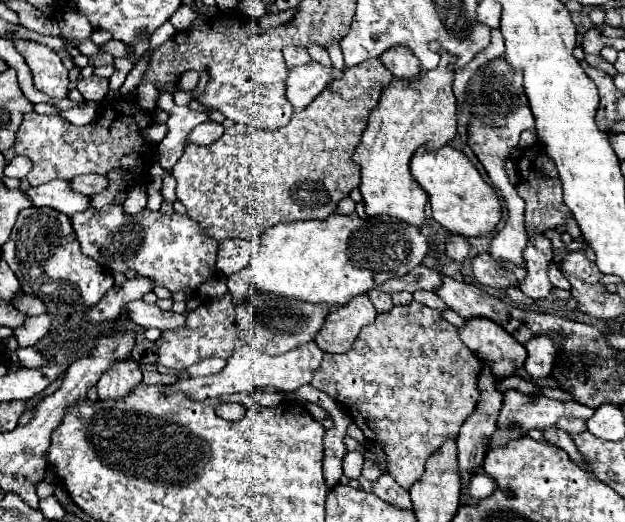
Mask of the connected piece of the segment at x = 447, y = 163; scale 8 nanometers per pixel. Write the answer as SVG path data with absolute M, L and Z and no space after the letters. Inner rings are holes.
M426 146L418 148L410 160L410 172L422 190L430 196L434 220L450 232L460 236L482 236L492 232L502 218L500 200L494 188L484 182L466 154L454 150L452 146L444 146L440 150L430 150Z

